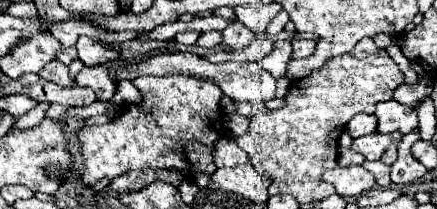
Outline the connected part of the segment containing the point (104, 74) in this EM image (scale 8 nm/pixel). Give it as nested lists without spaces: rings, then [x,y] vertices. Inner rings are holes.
[[[103,65],[83,67],[77,73],[75,83],[81,85],[81,87],[91,87],[97,93],[97,99],[99,101],[109,101],[115,95],[115,91],[117,91],[115,81],[109,77],[107,67],[103,67]]]

